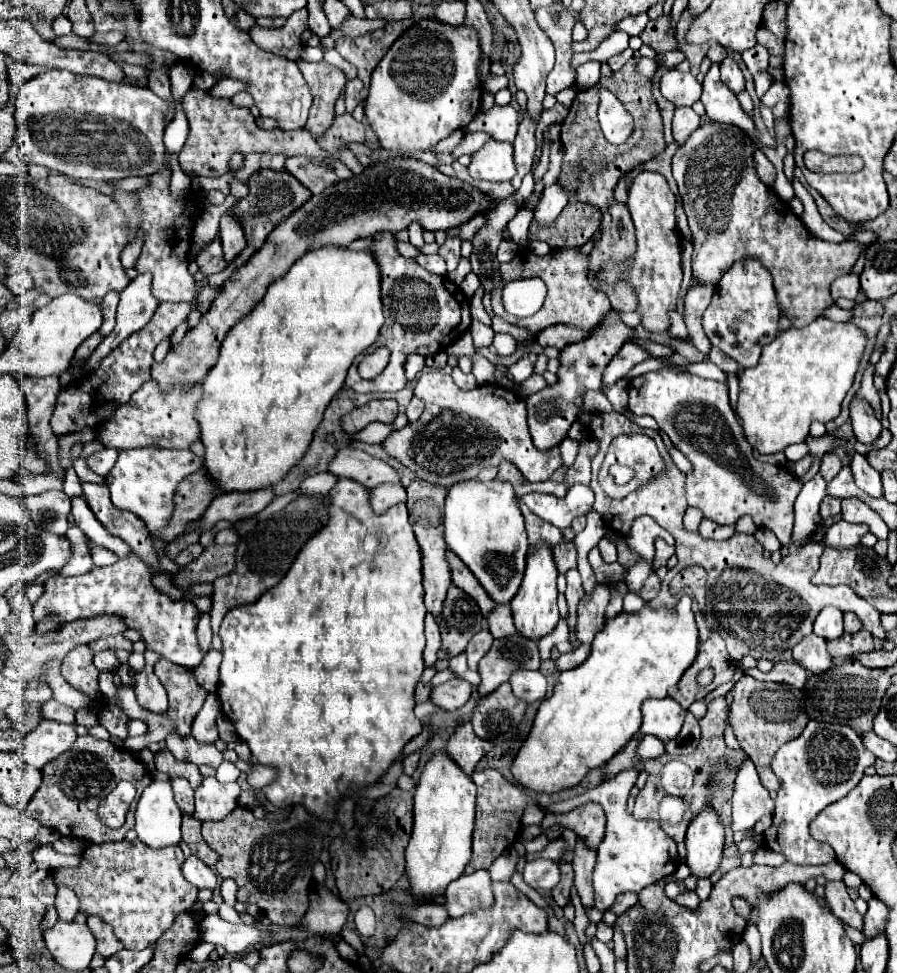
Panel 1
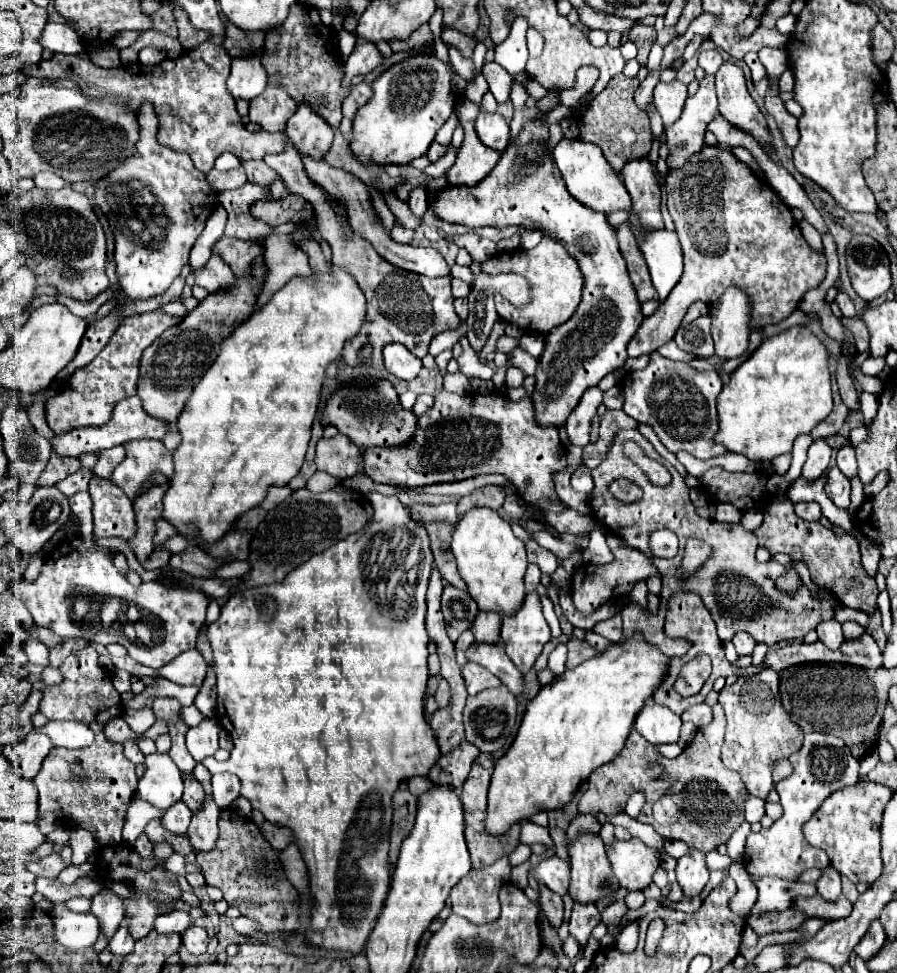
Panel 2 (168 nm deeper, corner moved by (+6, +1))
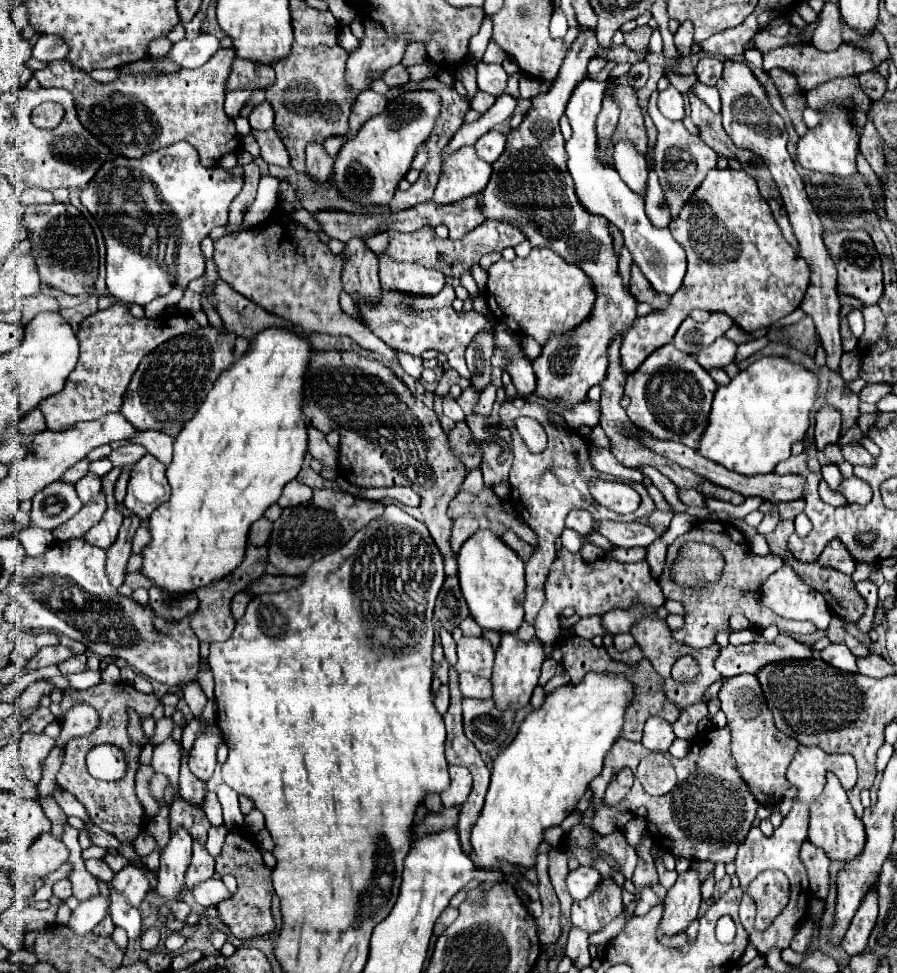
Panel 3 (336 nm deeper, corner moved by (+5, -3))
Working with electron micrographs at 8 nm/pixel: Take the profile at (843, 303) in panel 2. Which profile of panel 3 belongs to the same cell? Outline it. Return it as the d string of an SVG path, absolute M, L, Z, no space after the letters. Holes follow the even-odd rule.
M850 310L850 314L848 314L848 322L850 322L850 330L854 332L854 336L860 338L862 332L864 332L864 318L862 318L862 312L858 312L858 310Z

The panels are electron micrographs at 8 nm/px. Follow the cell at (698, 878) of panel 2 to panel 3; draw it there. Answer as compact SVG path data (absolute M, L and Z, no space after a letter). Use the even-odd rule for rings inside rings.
M688 870L678 876L676 884L668 890L664 898L664 918L662 918L664 934L686 930L688 924L698 916L698 908L702 900L700 890L702 890L702 882L698 872Z

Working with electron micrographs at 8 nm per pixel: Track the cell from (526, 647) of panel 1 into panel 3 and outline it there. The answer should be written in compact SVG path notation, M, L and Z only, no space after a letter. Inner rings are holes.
M460 674L460 690L464 698L492 698L492 682L474 674Z

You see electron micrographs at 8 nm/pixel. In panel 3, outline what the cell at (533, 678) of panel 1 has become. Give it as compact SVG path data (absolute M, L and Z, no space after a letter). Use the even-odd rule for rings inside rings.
M462 638L458 642L458 672L472 672L482 678L492 678L492 662L494 648L486 638Z

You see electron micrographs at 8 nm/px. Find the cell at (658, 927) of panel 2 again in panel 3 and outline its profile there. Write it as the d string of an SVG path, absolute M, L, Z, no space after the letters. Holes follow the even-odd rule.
M658 928L656 933L658 940L664 944L664 946L668 946L668 948L678 948L678 946L682 946L682 944L686 942L686 932L672 934L672 936L664 936L660 928Z

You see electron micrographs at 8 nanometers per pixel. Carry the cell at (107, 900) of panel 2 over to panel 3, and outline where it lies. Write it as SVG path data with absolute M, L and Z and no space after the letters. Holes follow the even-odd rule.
M126 866L114 876L114 880L110 882L110 888L114 888L118 894L122 894L130 906L138 908L150 886L140 868Z

